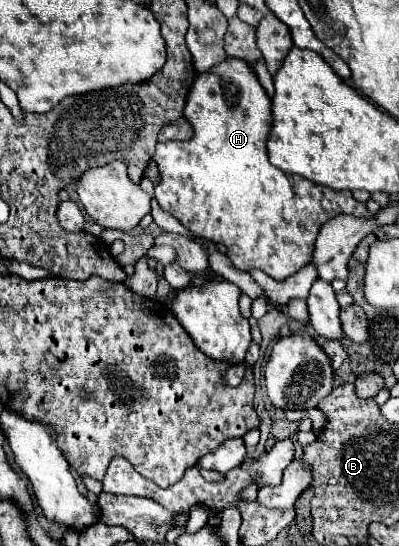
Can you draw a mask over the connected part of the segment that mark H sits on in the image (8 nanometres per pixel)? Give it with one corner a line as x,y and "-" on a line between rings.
228,57
210,71
198,75
184,109
184,115
194,127
194,137
190,141
168,141
156,145
154,163
160,171
160,183
156,185
154,195
160,207
178,217
180,223
192,233
226,245
228,257
238,269
250,271
256,267
272,279
284,281
312,261
316,235
328,219
340,213
368,217
368,211
364,203
352,197
350,191
334,191
298,175
290,177
268,161
266,143
268,131
272,129
270,109
272,99
258,83
254,69
240,59

